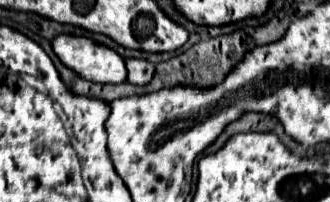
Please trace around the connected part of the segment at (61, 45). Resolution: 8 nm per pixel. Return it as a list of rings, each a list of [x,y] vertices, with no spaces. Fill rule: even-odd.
[[[65,34],[57,36],[51,46],[59,60],[77,76],[83,76],[83,80],[95,84],[121,84],[127,80],[125,60],[107,46],[95,44],[83,36]]]

